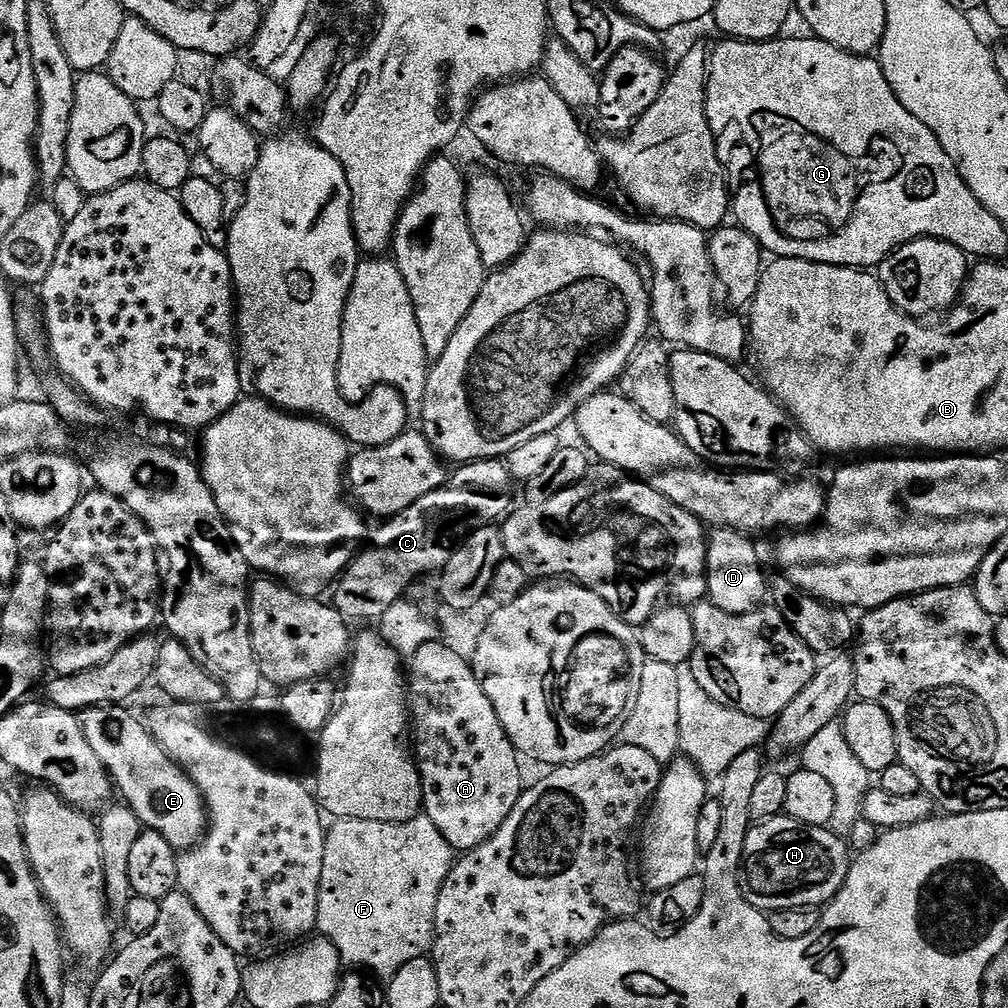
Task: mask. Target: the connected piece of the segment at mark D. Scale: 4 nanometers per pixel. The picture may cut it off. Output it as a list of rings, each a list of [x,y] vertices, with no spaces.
[[[716,528],[708,536],[708,594],[707,599],[726,614],[746,614],[765,603],[770,584],[764,580],[760,556],[745,533],[735,528]]]

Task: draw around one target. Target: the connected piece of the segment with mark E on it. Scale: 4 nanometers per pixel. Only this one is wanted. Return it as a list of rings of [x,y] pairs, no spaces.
[[[103,704],[97,708],[85,708],[79,713],[82,734],[86,734],[86,742],[94,749],[94,754],[106,766],[117,793],[122,795],[123,803],[132,808],[145,829],[162,834],[170,846],[177,850],[193,848],[204,839],[208,831],[208,807],[204,804],[201,792],[184,769],[162,749],[161,744],[153,738],[147,725],[138,717],[131,716],[127,707],[115,704]]]

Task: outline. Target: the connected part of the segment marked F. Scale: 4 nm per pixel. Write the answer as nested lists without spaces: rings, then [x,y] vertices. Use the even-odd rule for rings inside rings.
[[[423,814],[406,822],[378,822],[350,816],[337,819],[333,824],[336,825],[327,829],[324,838],[326,850],[316,927],[319,935],[338,949],[345,965],[390,978],[398,974],[406,962],[431,953],[432,941],[436,938],[438,894],[452,869],[454,853],[446,838],[438,834],[438,826]]]

